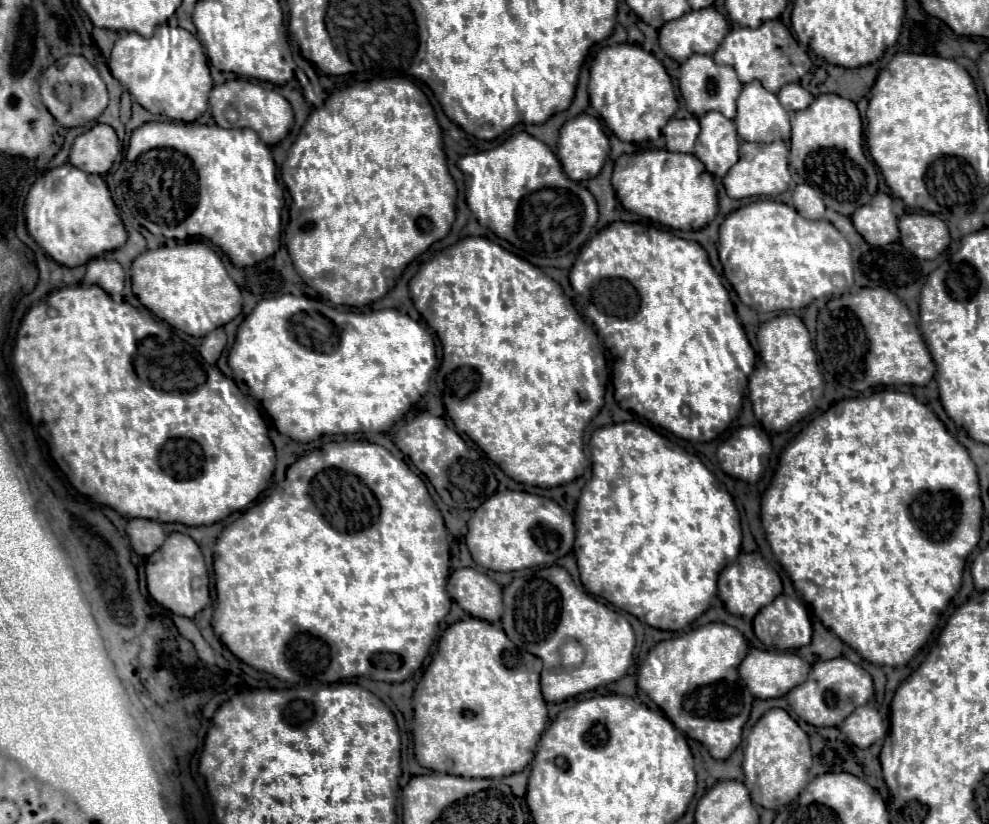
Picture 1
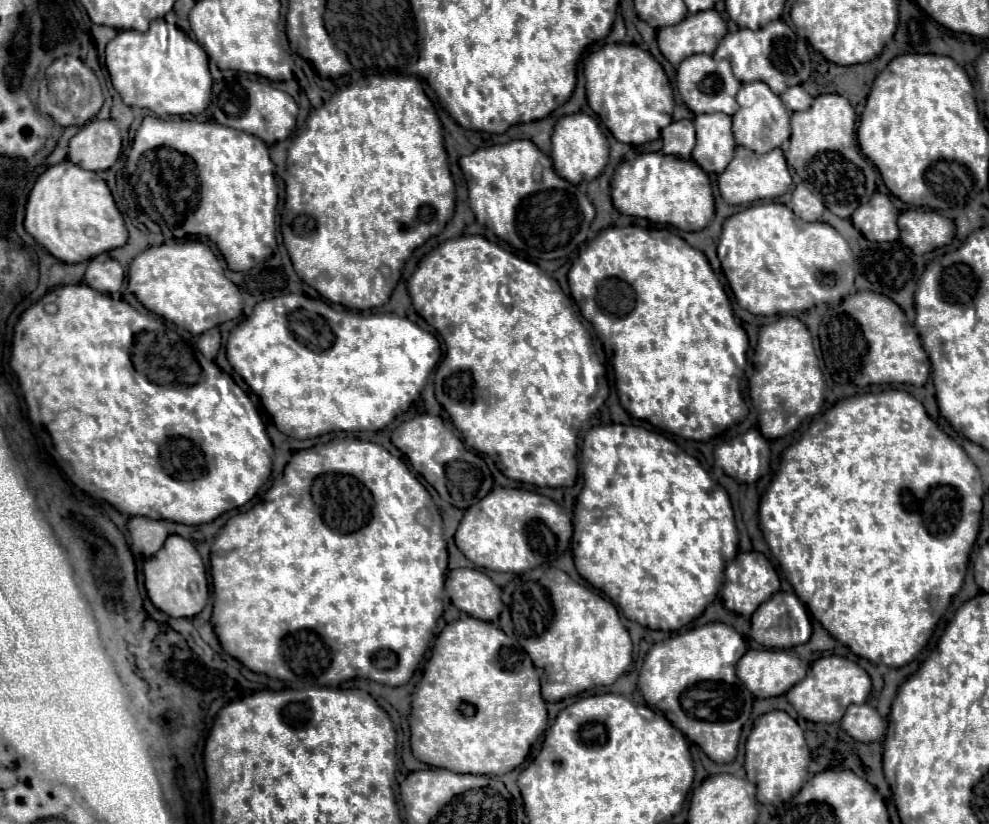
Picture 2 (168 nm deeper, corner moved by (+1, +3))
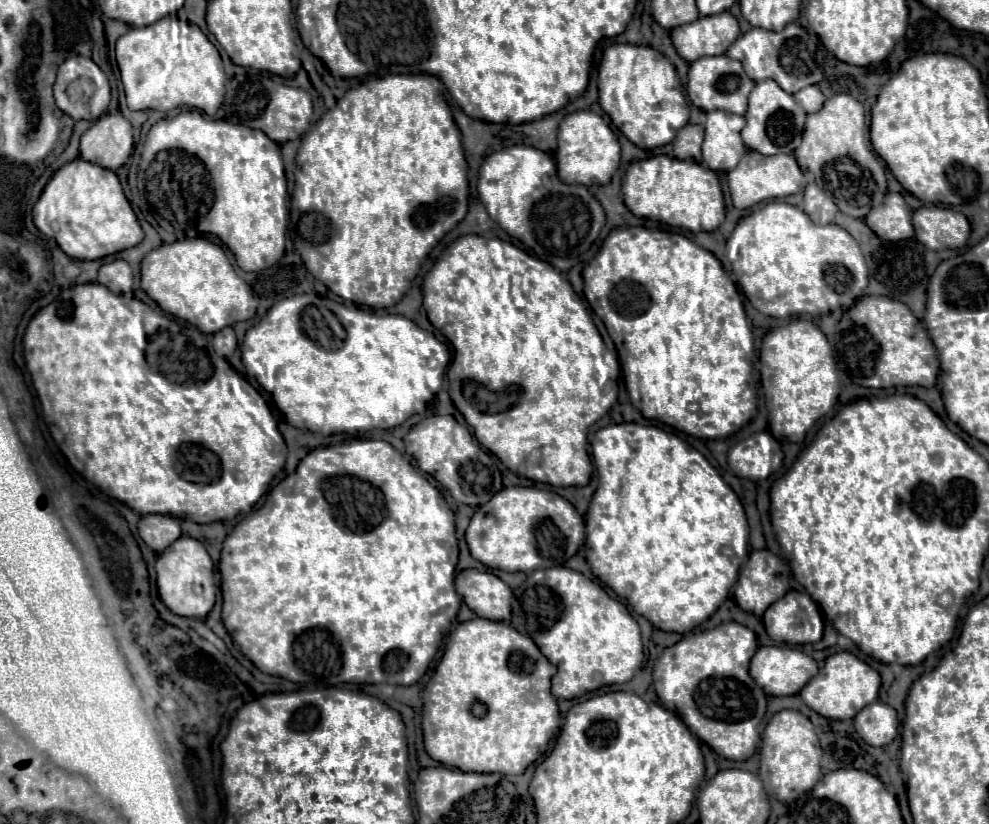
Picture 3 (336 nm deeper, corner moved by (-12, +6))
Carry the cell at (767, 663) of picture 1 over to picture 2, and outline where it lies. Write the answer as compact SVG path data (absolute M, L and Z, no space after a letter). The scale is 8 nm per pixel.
M749 649L737 663L737 677L745 681L745 687L755 697L777 697L799 683L807 673L807 663L803 663L792 651L781 649Z

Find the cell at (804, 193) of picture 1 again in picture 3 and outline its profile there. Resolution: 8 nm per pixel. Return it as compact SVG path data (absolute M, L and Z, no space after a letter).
M808 184L804 190L804 202L800 208L810 216L814 224L832 224L838 208L834 206L834 198L820 190L816 184Z

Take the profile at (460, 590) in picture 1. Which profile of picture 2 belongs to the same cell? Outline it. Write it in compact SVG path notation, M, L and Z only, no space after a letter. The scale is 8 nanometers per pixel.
M453 569L447 575L445 589L451 603L467 615L495 623L503 609L501 589L477 569Z

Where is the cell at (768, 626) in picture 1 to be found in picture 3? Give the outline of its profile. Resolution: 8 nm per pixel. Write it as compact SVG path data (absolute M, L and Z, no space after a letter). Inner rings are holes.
M788 592L764 614L764 626L772 640L786 644L808 644L822 638L822 618L816 604L800 592ZM802 598L802 606L798 602Z

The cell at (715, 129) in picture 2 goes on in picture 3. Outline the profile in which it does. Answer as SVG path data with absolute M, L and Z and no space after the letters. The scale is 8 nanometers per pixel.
M722 110L708 112L708 120L704 124L706 132L702 144L702 158L710 170L728 172L740 162L746 152L740 138L740 130L744 128L744 124L746 120L742 116Z

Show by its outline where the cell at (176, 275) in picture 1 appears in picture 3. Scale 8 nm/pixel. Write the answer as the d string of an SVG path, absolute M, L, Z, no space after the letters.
M203 237L184 238L171 244L162 244L160 248L152 250L144 260L142 260L142 290L164 310L170 312L182 320L188 320L190 324L198 326L206 334L214 334L222 330L224 326L232 326L236 322L248 320L254 316L256 308L256 298L250 292L250 286L234 272L232 264L228 262L224 250L206 240Z

